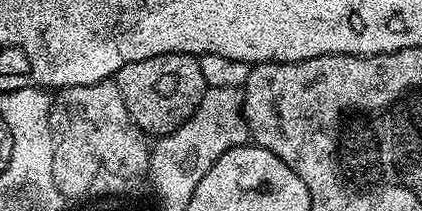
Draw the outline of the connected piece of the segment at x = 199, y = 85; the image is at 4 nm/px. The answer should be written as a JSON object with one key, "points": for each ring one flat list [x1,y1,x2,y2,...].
{"points":[[183,53,147,57,147,61,123,65,123,69,117,71,115,81,123,93,123,105,133,112,137,122,151,131,168,131,175,127,185,115,192,113,194,103,207,90,198,56]]}

